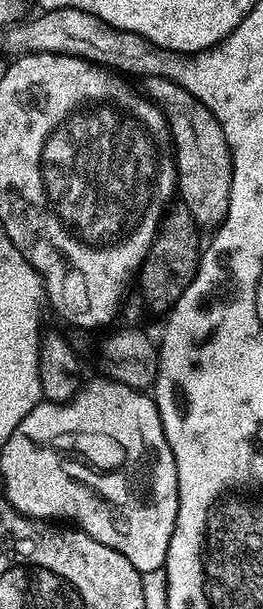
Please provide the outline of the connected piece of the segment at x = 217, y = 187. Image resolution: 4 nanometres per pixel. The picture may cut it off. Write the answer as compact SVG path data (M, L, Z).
M160 76L142 77L142 91L167 120L177 173L177 196L195 219L196 225L223 223L231 189L231 152L225 134L213 114L189 90Z

